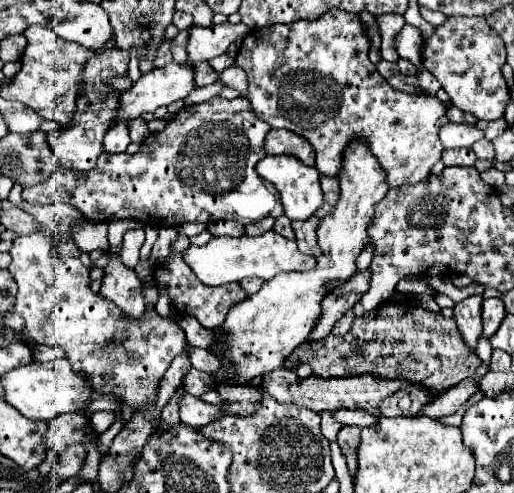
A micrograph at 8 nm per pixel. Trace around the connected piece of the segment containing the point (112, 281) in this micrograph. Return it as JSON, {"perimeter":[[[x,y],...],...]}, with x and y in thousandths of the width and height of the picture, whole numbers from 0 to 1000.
{"perimeter":[[[214,511],[214,531],[202,544],[206,560],[198,564],[195,600],[222,613],[230,629],[237,629],[245,653],[265,653],[284,633],[284,617],[276,604],[276,572],[261,548],[245,544],[230,515]]]}

